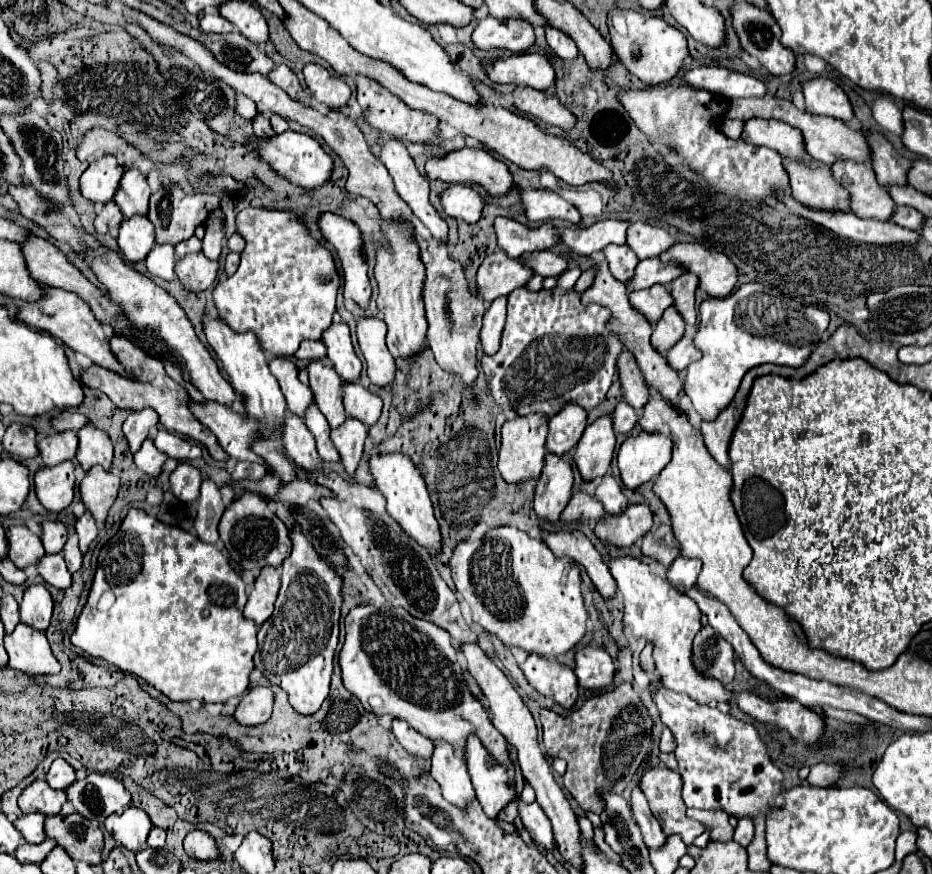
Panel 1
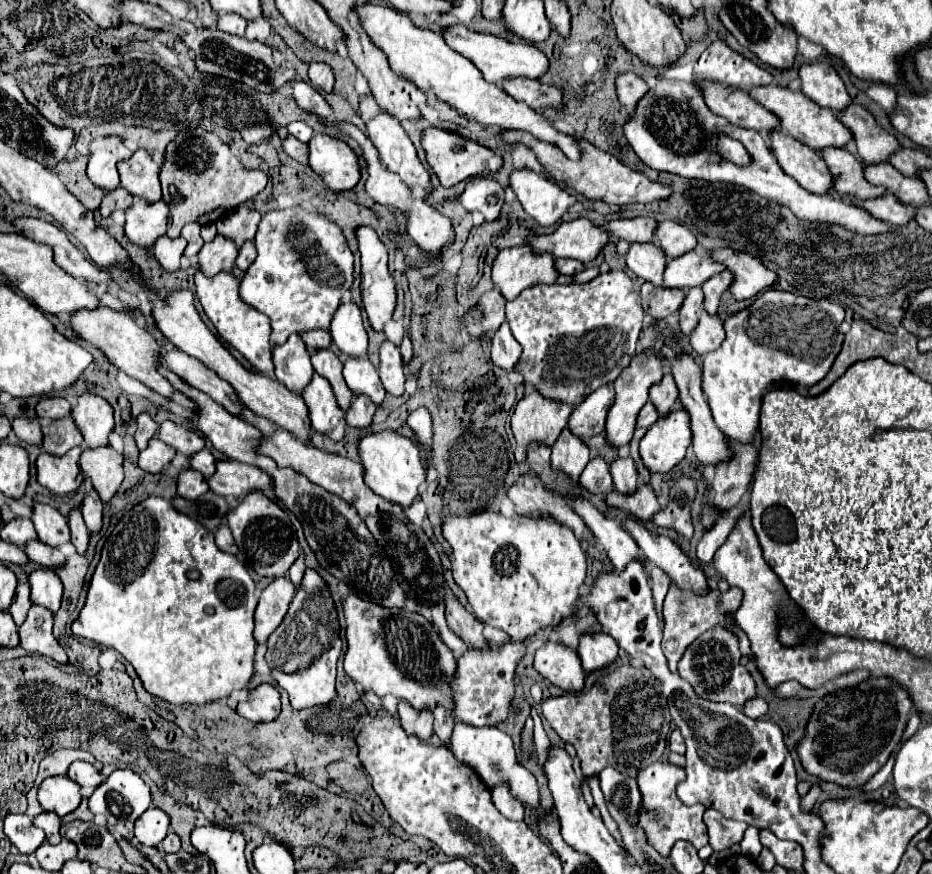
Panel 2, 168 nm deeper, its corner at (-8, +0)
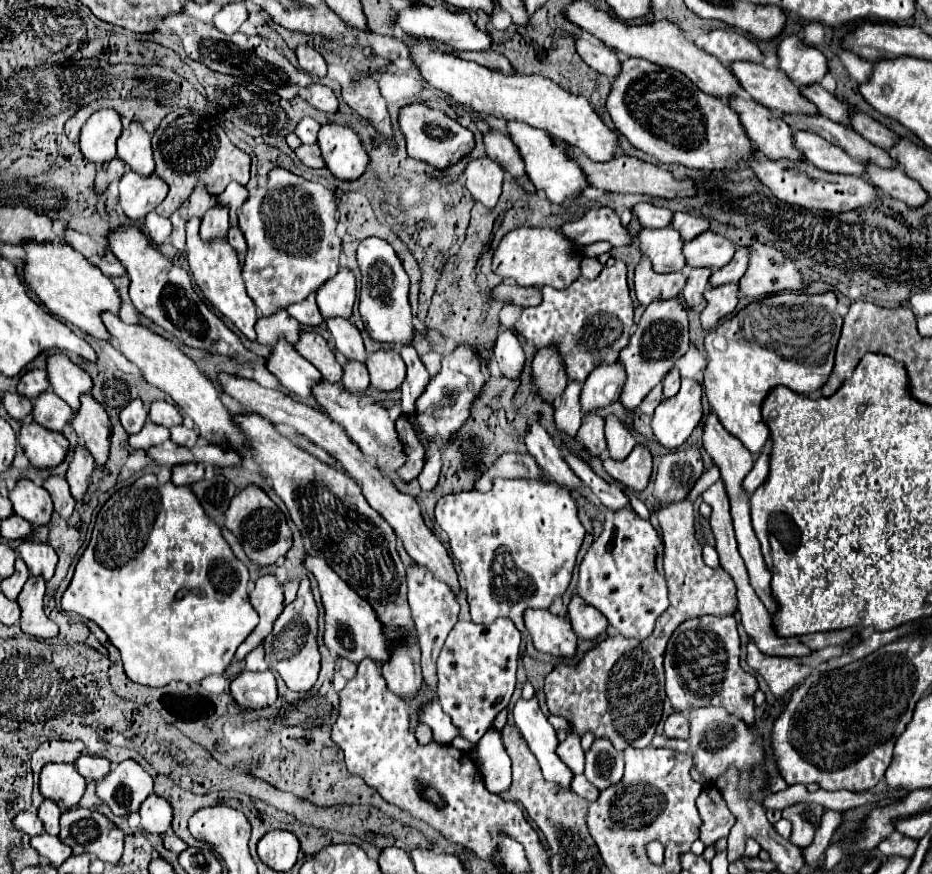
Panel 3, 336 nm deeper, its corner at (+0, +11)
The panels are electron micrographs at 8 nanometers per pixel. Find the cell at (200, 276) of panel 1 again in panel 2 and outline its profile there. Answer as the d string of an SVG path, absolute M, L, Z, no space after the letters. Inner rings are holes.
M217 234L211 242L203 244L201 252L197 254L199 268L205 276L213 276L213 272L221 270L233 270L235 258L237 258L237 246L231 238Z

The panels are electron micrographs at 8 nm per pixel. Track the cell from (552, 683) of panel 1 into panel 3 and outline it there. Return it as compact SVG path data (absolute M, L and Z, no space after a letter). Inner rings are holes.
M531 609L529 613L525 613L525 627L537 651L565 659L575 657L577 635L573 633L567 617L559 617L541 609Z

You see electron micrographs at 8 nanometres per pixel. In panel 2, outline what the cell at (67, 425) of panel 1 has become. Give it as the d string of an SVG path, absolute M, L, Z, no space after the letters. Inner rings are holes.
M47 396L47 398L41 398L35 406L35 412L39 418L51 418L51 420L57 420L61 416L67 416L71 412L71 404L65 400L65 398L53 398L53 396Z

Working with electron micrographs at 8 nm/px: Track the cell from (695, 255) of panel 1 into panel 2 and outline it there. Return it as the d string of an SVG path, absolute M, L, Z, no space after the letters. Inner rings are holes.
M723 248L723 250L711 252L711 256L717 262L725 264L735 274L735 282L729 288L735 300L749 300L761 292L767 292L779 280L777 272L769 270L759 258L751 254L745 254L745 252L735 254L729 248Z

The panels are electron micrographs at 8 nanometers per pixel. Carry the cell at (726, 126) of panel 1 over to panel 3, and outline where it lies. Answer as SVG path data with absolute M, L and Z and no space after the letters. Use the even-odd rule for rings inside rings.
M627 59L623 61L621 77L611 87L611 93L607 97L607 111L621 135L627 137L627 141L649 155L653 155L659 163L679 163L689 169L737 169L743 163L747 163L753 157L753 143L747 137L739 115L727 105L721 103L717 97L711 97L707 93L701 93L683 73L659 65L651 65L645 59Z

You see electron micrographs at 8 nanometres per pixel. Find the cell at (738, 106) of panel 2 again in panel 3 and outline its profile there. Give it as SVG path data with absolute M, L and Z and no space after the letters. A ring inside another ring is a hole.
M575 1L573 5L569 5L569 9L565 9L565 15L569 17L569 21L577 23L581 29L585 29L587 33L591 33L593 37L601 39L605 45L631 55L631 57L641 57L647 59L655 65L661 67L669 67L669 69L677 69L683 75L687 75L703 93L709 93L713 97L719 97L723 101L729 101L731 97L739 95L741 85L737 81L737 77L731 73L729 67L721 65L713 55L705 53L703 49L699 49L695 43L691 43L673 23L669 21L657 21L657 23L641 23L641 25L629 25L623 23L615 17L611 17L609 13L603 13L599 9L595 9L593 5L589 5L587 1Z

